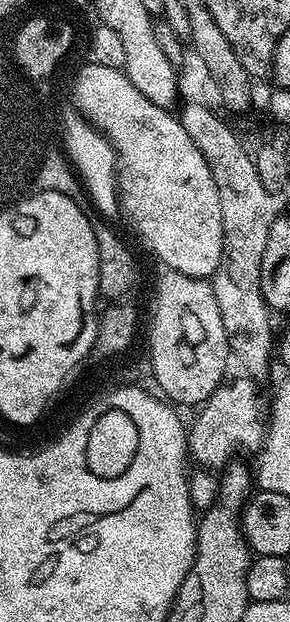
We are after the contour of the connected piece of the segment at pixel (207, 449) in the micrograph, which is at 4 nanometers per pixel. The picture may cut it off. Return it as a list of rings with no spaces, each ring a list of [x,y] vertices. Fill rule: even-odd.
[[[239,375],[231,381],[225,380],[216,388],[208,400],[199,406],[196,418],[187,430],[188,451],[193,462],[208,469],[223,470],[224,466],[237,460],[240,453],[255,454],[264,444],[266,432],[266,401],[260,398],[260,389],[255,380]]]

